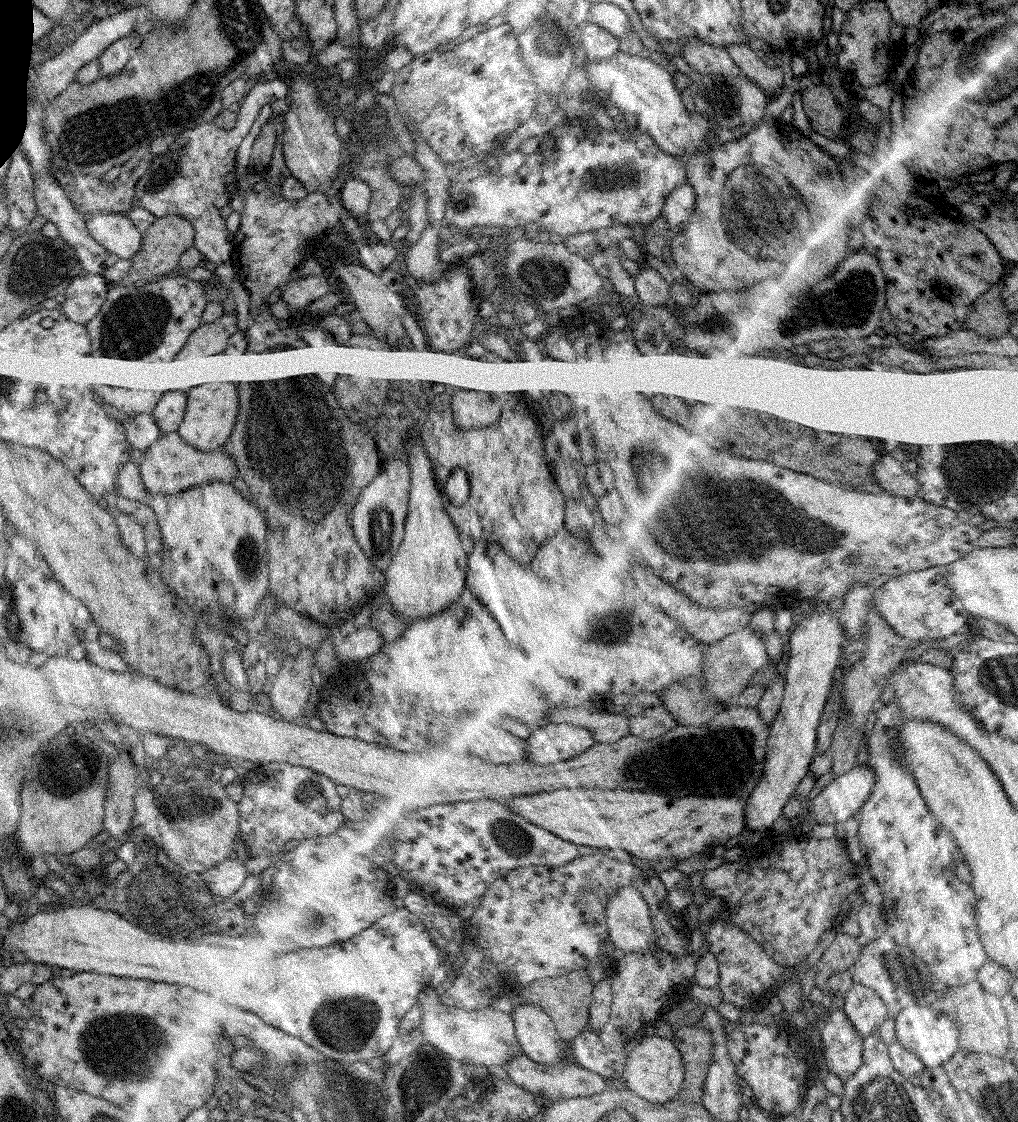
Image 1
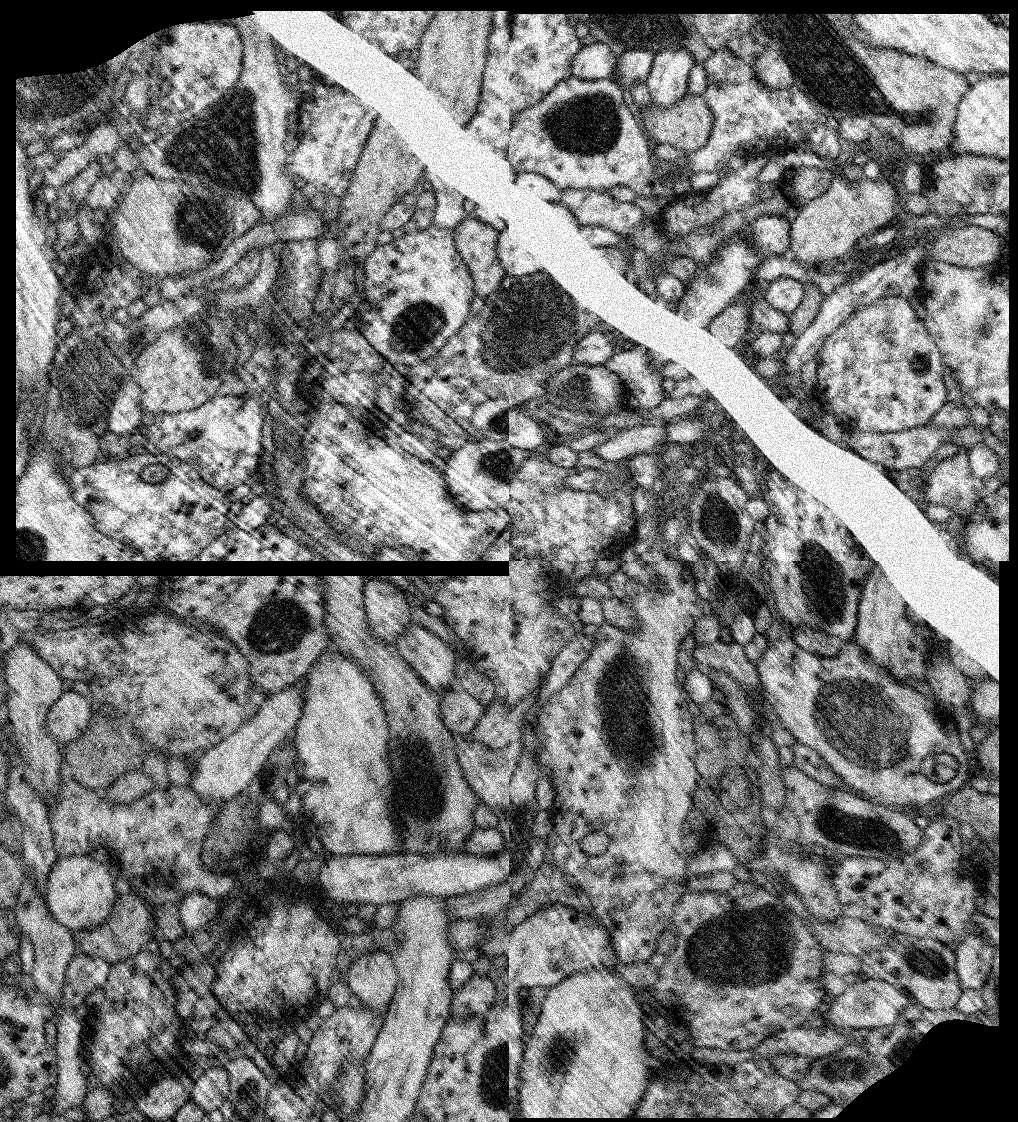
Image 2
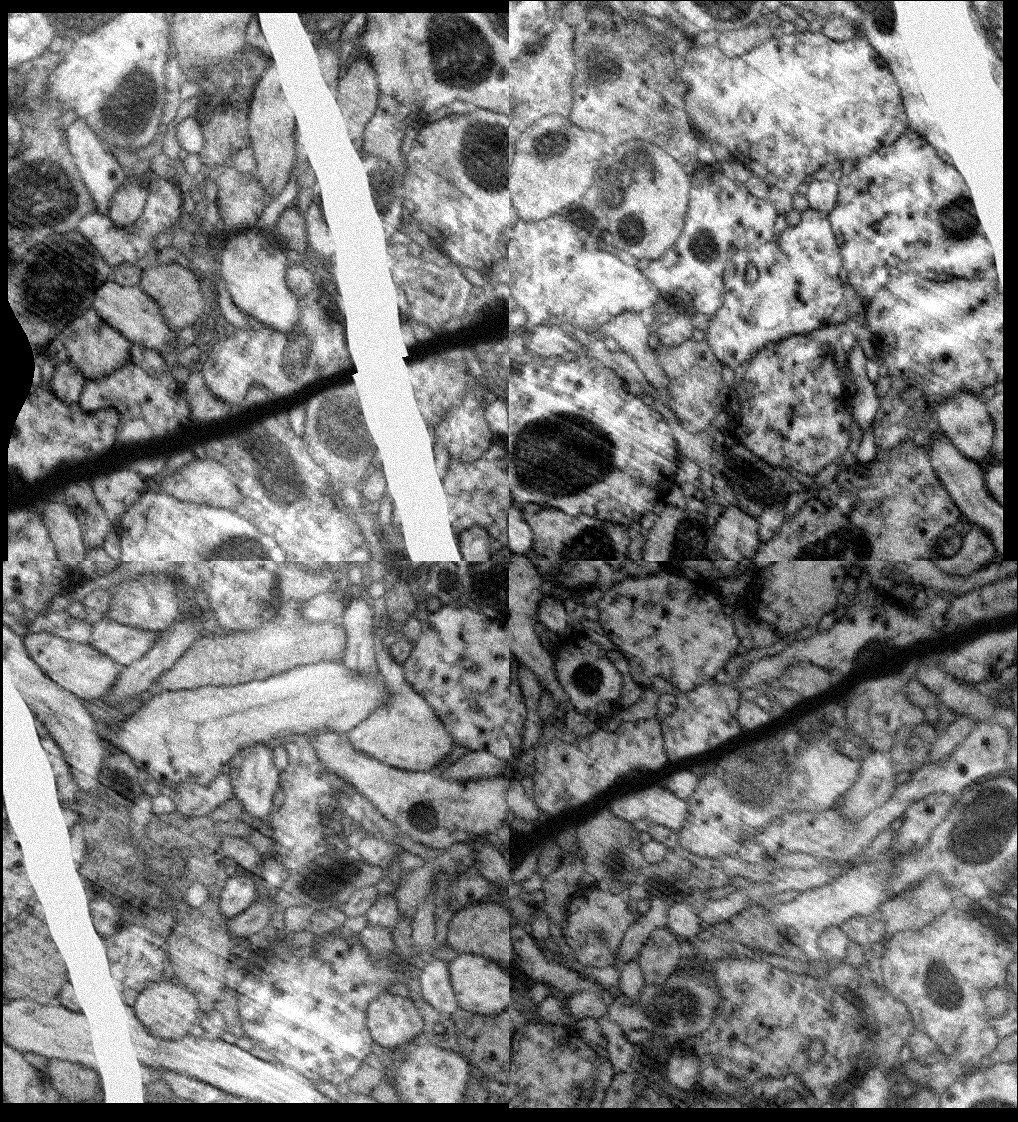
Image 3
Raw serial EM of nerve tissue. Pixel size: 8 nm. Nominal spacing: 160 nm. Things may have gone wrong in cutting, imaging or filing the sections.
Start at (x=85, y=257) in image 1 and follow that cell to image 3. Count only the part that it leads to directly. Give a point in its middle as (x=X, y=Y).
(x=94, y=349)

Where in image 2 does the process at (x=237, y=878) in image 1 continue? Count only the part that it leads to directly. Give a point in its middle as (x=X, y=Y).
(x=124, y=416)

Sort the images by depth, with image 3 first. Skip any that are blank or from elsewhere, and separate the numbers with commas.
3, 2, 1

